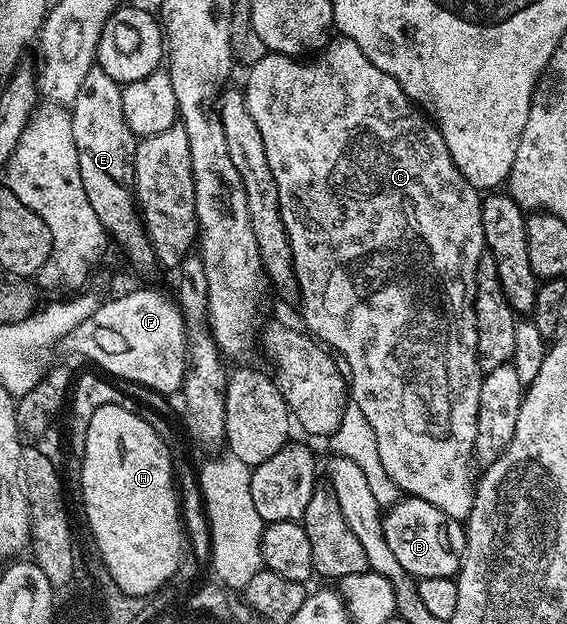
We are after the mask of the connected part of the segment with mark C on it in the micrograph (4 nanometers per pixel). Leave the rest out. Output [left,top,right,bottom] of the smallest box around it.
[245,35,485,522]

